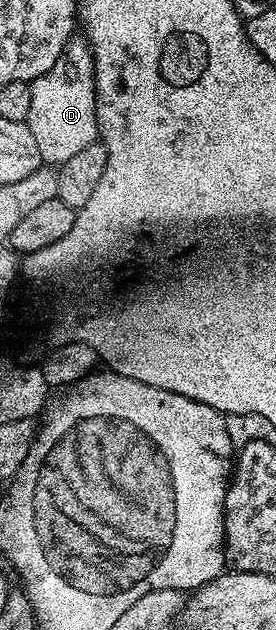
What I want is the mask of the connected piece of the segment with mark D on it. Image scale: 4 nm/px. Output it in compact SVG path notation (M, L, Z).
M73 36L66 48L62 48L62 56L58 56L54 68L30 85L32 95L27 124L45 163L63 164L70 156L82 152L82 148L98 141L95 62L92 48L83 37Z

